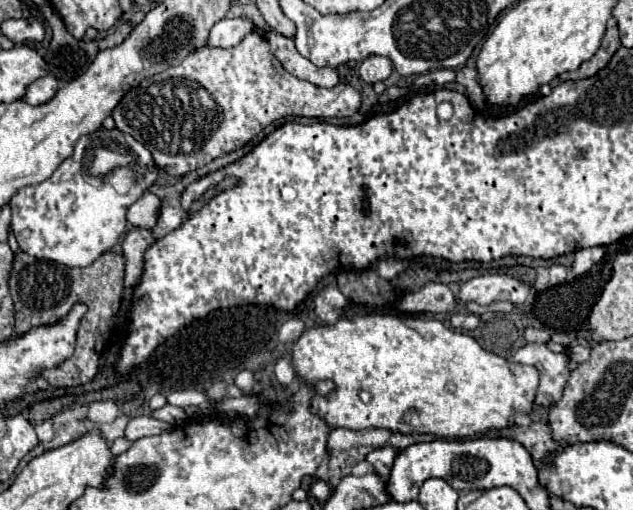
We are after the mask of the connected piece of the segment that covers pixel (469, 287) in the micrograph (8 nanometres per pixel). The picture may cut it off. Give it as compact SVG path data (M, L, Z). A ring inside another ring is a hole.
M485 274L471 278L459 286L459 300L461 302L477 302L477 304L491 304L499 300L507 300L513 304L523 304L529 296L529 286L519 282L517 278L505 274Z

